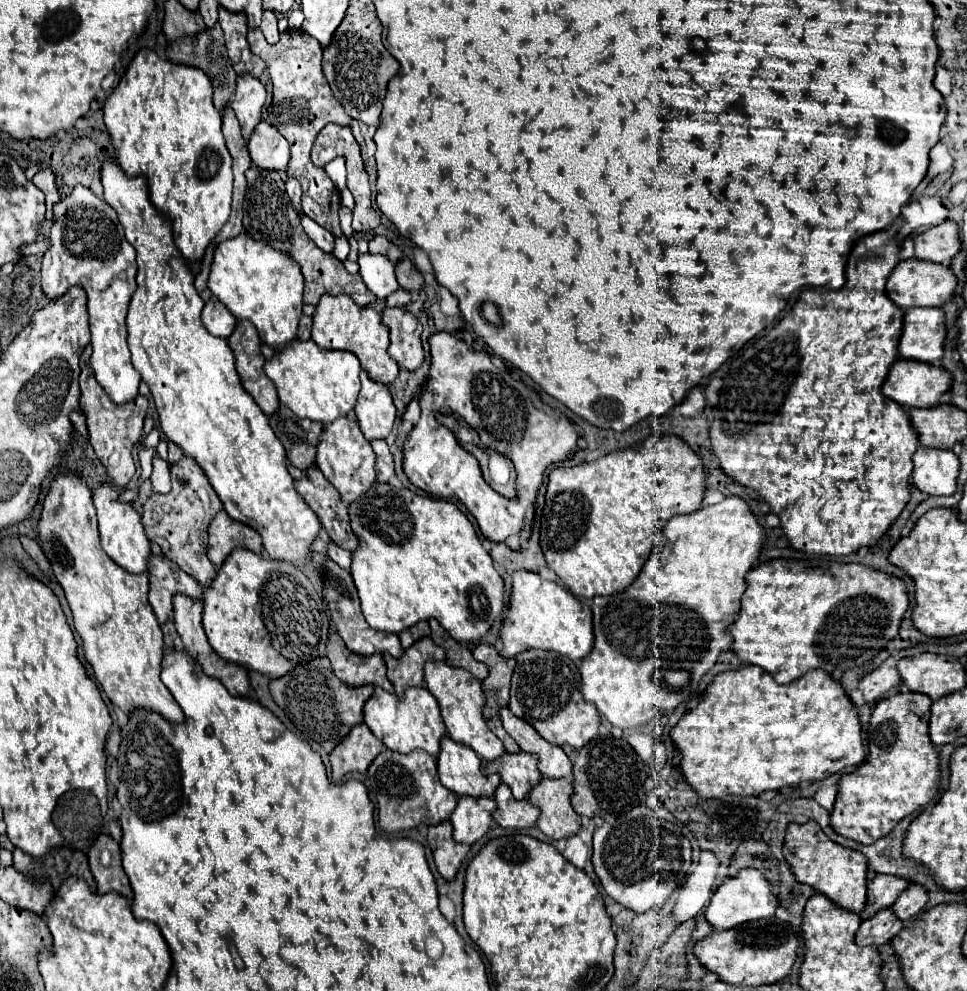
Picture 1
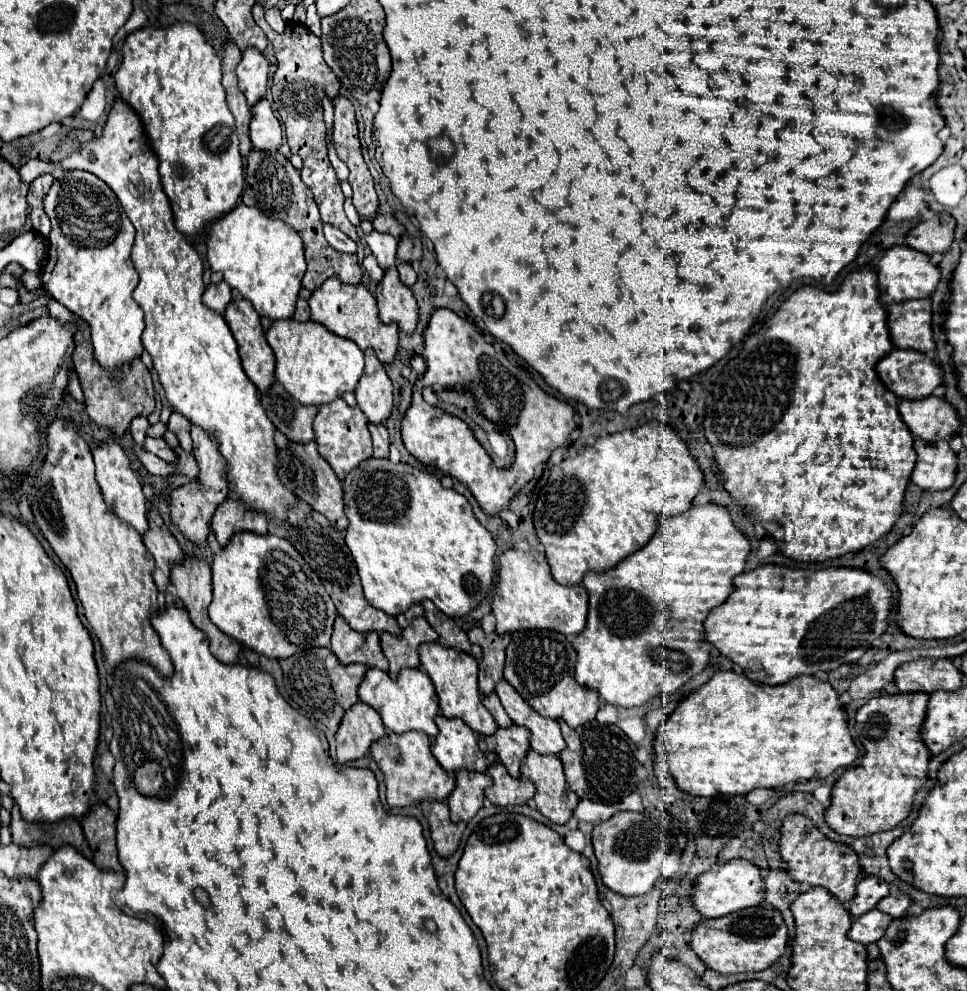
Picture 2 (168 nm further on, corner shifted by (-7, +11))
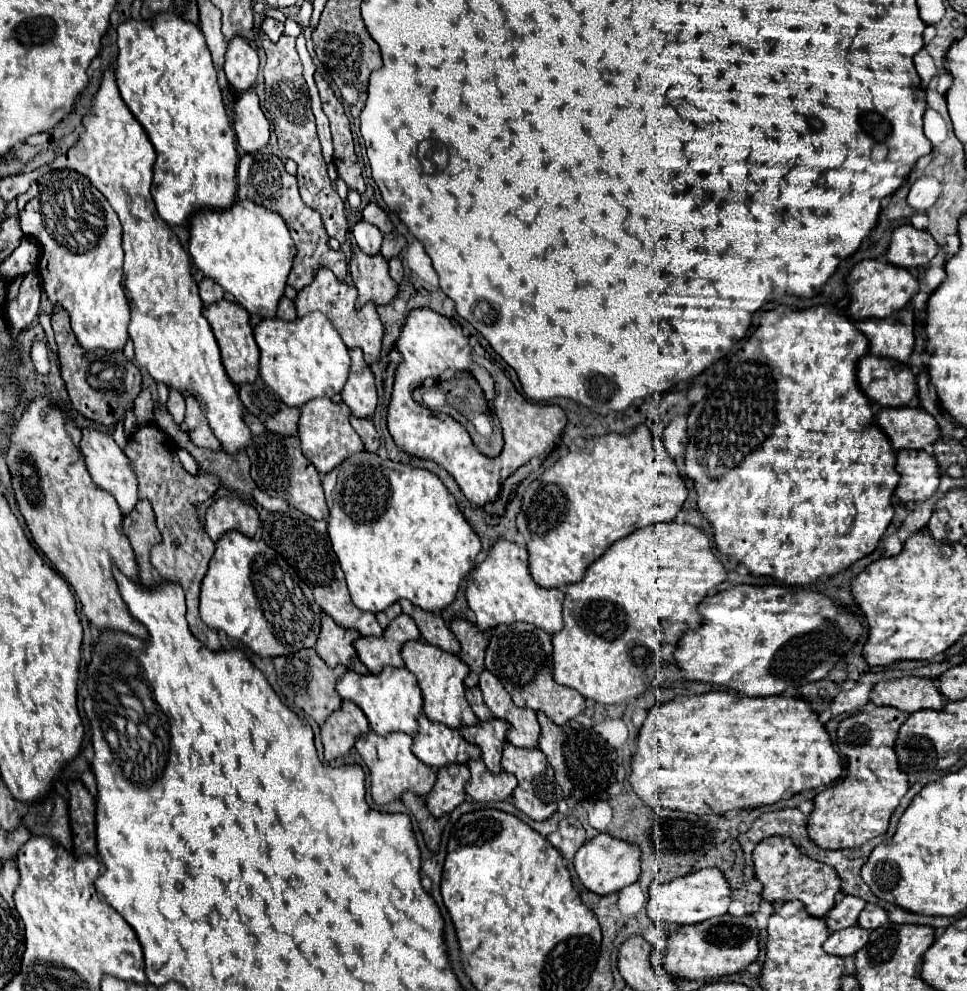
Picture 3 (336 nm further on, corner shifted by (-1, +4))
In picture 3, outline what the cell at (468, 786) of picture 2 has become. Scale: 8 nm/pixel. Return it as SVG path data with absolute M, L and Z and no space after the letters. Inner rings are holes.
M444 765L436 773L436 783L432 791L426 795L426 807L434 817L440 817L444 813L450 813L454 807L458 807L464 801L464 785L470 777L466 765Z

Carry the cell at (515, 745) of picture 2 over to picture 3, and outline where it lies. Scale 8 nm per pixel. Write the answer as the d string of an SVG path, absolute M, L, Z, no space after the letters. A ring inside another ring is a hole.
M492 717L490 721L478 721L476 743L482 751L482 761L486 763L488 771L502 771L500 757L502 757L502 743L506 741L508 723L504 719Z

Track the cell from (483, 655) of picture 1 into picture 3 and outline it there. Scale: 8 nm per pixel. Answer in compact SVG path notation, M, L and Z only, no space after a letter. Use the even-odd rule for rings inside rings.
M454 619L450 623L450 631L456 635L460 643L460 653L458 657L470 667L468 677L464 679L466 687L476 687L478 685L478 675L484 671L484 647L486 639L482 631L478 631L470 621L466 619Z

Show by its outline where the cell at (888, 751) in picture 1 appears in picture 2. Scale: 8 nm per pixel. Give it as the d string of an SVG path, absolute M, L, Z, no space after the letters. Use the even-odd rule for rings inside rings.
M912 692L912 694L884 694L878 698L868 700L856 712L854 736L864 746L864 758L858 766L848 768L838 782L834 784L832 802L826 808L826 822L838 832L848 836L868 836L884 830L892 830L900 824L912 810L912 802L916 792L928 782L928 764L930 764L930 750L924 744L920 730L926 718L930 694Z

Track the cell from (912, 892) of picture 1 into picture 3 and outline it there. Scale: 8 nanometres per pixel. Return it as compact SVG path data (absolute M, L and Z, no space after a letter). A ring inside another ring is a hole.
M866 905L864 909L862 909L862 913L860 913L860 917L858 917L858 927L862 927L862 929L878 929L878 927L882 927L884 923L888 921L888 915L886 915L886 911L882 909L882 907L878 907L878 905Z

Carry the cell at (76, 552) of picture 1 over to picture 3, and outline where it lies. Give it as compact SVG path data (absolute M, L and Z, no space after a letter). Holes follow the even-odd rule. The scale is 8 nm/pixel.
M46 397L30 401L12 425L6 463L20 513L26 519L34 543L70 583L82 603L82 613L100 631L118 629L146 639L148 631L130 615L110 571L110 561L114 559L120 571L138 581L134 551L122 531L122 511L110 493L94 485L84 455L64 427L64 415Z

